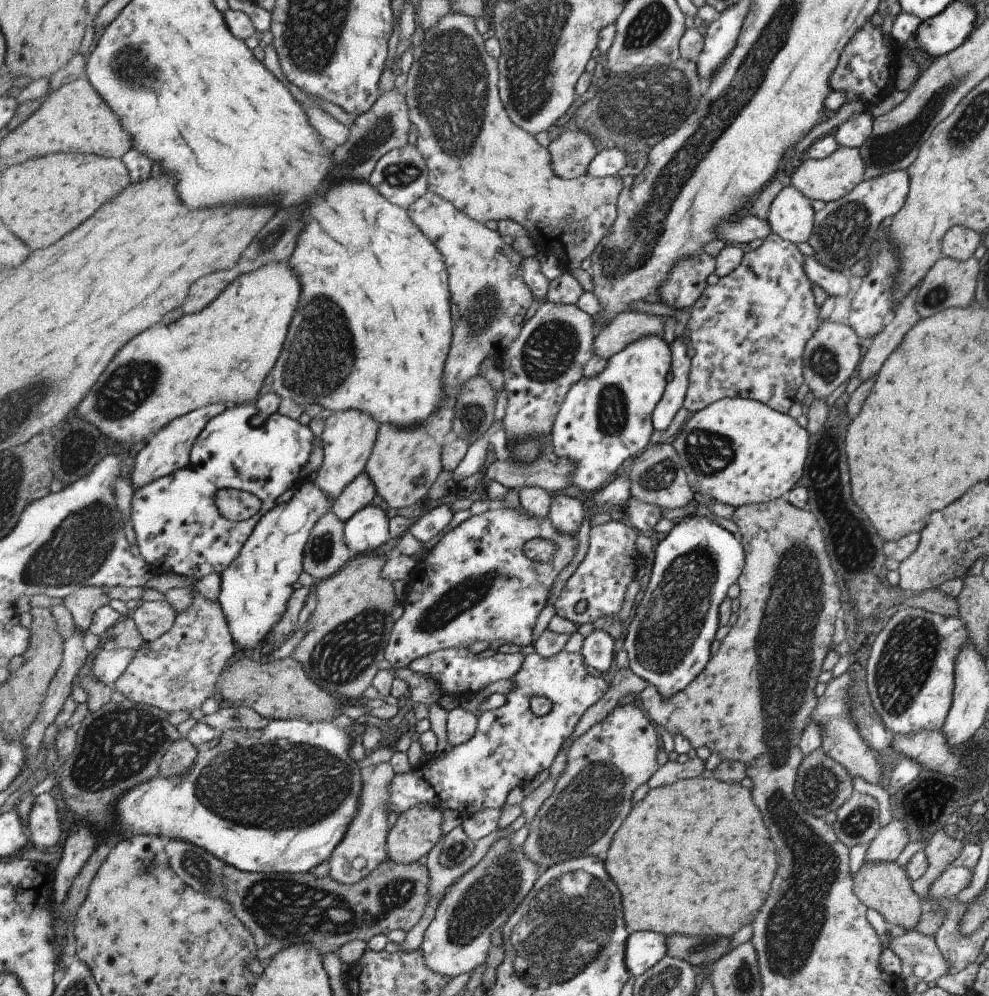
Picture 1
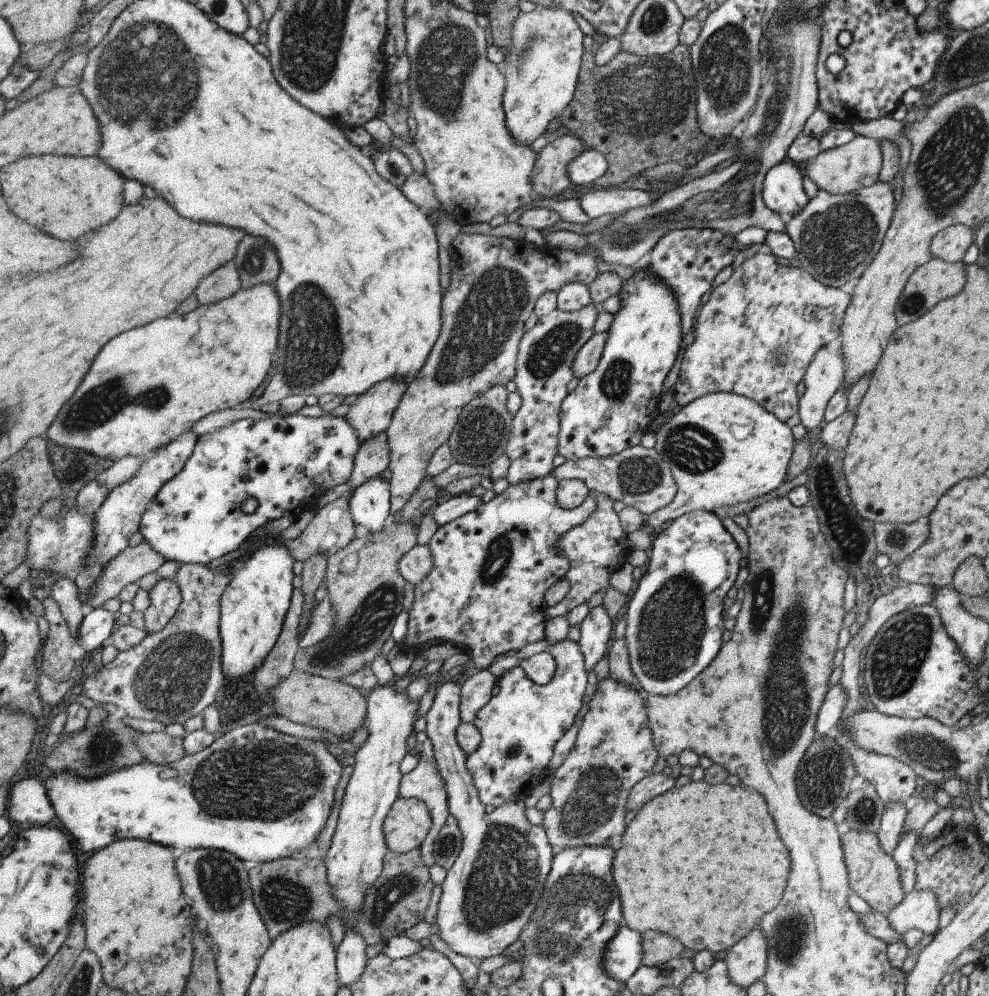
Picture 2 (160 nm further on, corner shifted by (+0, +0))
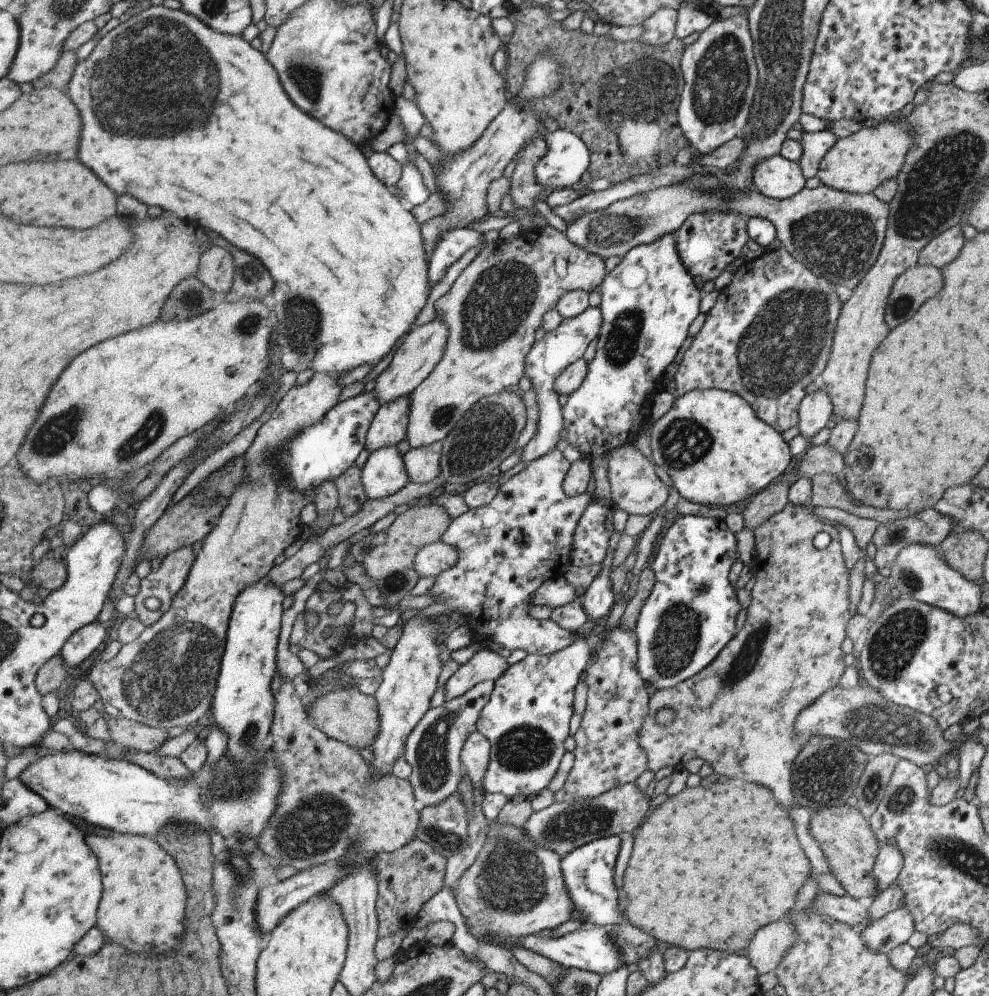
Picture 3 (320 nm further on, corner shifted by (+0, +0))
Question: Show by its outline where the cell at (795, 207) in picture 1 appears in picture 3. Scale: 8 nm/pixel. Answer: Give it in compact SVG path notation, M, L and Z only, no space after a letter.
M774 154L759 161L753 167L750 181L759 194L781 200L799 192L803 188L805 179L795 161Z

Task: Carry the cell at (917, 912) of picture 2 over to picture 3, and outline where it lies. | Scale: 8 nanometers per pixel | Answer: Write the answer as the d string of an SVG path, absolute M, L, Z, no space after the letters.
M901 907L867 923L859 929L859 936L867 950L887 955L892 948L905 943L913 930L912 917L905 907Z

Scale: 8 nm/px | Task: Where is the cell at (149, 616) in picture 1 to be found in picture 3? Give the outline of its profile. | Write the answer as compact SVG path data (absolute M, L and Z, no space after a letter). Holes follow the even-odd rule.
M185 545L171 551L169 556L162 560L159 568L153 570L143 579L143 590L137 596L136 614L146 627L156 624L169 612L176 594L190 576L198 552L193 545ZM147 598L156 598L160 601L158 610L149 610L145 606Z

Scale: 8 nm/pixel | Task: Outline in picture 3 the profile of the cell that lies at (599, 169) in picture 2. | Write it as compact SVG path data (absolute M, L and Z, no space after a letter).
M558 128L552 132L543 130L542 136L547 141L547 152L538 160L535 167L537 182L552 192L555 189L564 189L582 182L582 178L590 167L591 153L586 142L575 131Z

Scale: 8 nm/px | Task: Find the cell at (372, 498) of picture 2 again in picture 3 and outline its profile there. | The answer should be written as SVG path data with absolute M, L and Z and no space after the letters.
M384 446L369 454L362 477L369 499L390 497L411 482L405 454L397 446Z

